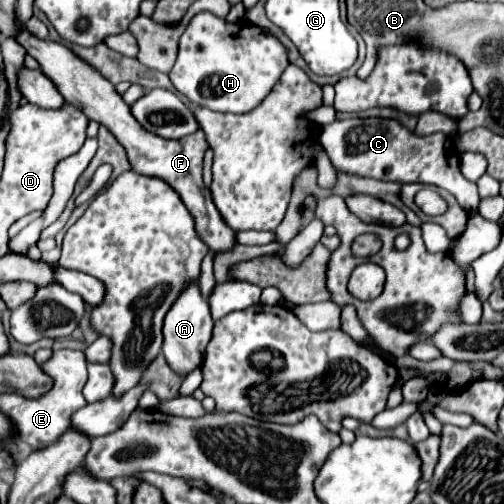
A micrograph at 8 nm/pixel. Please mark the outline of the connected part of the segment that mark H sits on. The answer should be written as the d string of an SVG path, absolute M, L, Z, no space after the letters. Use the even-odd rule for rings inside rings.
M200 13L180 39L180 53L170 71L170 81L194 105L212 111L248 113L268 95L284 67L288 67L288 53L266 29L246 19L230 25L212 17L212 13Z

